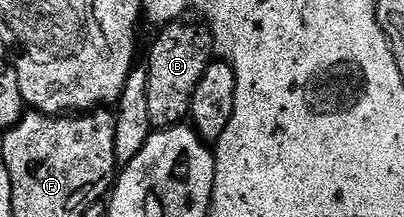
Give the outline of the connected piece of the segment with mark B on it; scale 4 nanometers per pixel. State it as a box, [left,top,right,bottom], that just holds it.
[145,22,216,130]

